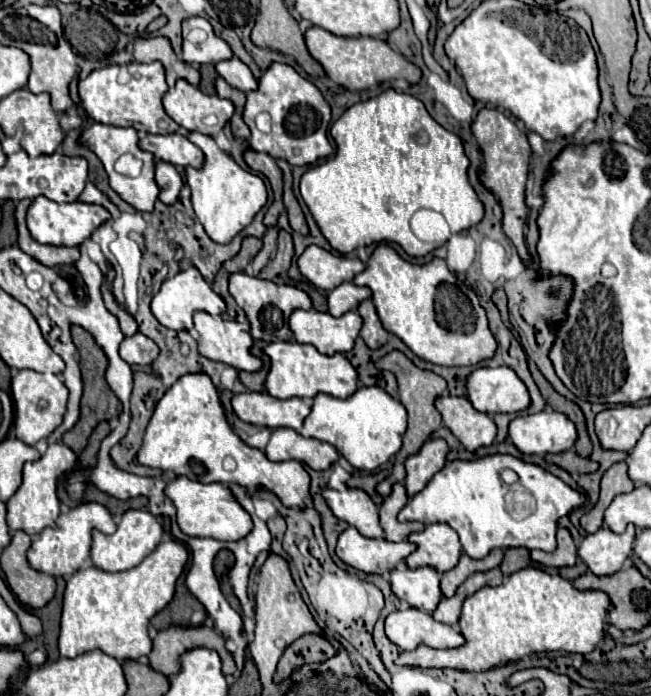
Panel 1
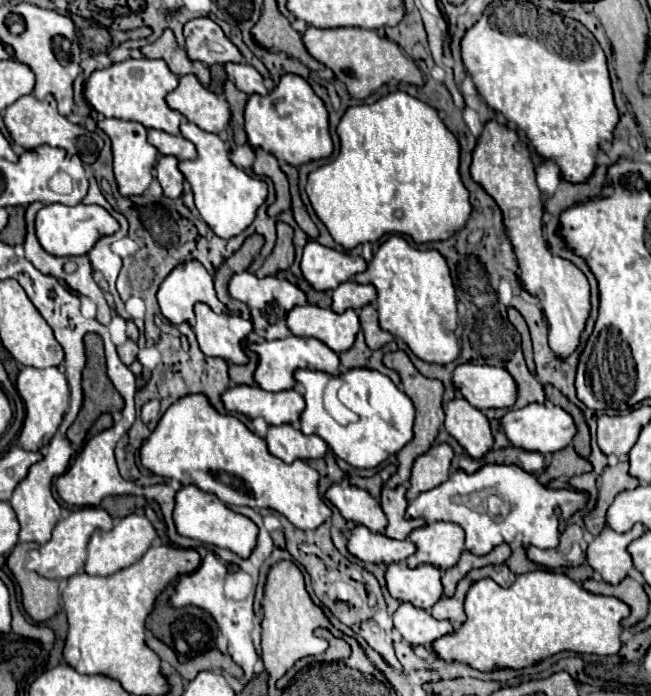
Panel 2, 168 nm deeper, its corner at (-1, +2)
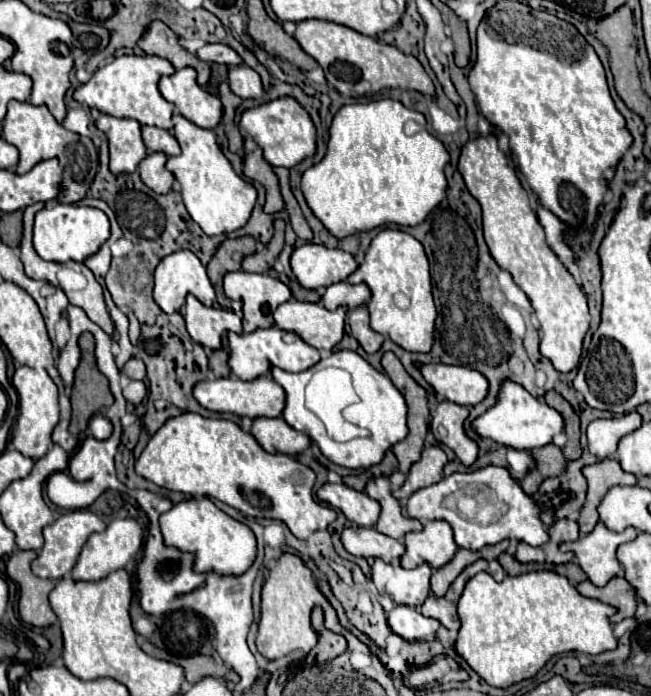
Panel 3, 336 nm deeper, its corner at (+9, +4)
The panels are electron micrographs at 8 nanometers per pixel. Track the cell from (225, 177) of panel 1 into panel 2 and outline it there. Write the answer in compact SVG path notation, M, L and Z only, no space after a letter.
M182 122L180 130L182 136L190 140L198 150L198 156L194 160L184 160L178 164L178 168L184 174L186 181L190 182L194 192L194 202L202 220L212 228L216 236L224 240L238 236L252 224L252 220L256 218L256 210L266 202L268 198L266 182L256 176L248 176L244 170L236 168L230 162L228 150L218 134L204 132L192 122Z

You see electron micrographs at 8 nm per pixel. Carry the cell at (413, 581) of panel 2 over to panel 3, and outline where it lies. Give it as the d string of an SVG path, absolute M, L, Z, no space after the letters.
M376 558L372 564L372 582L376 590L382 596L388 596L394 604L418 608L430 594L430 566L420 564L406 570Z

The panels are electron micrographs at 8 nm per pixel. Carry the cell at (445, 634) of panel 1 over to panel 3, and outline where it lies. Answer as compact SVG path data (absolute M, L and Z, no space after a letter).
M396 606L388 614L388 624L390 628L400 634L404 640L430 640L434 638L440 622L434 618L422 616L416 608L412 606Z

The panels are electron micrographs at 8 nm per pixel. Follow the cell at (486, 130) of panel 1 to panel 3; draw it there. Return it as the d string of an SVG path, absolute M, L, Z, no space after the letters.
M488 134L468 140L462 148L458 170L464 176L470 194L482 206L484 238L492 258L502 270L512 274L516 286L520 286L532 302L540 322L540 354L548 358L558 372L570 372L580 360L582 340L590 326L590 312L584 292L558 256L548 248L544 230L530 206L528 194L522 188L514 168L508 164L506 154L498 148L496 136Z

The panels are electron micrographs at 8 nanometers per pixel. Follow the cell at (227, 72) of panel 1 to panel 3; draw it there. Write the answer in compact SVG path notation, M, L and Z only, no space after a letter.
M246 64L232 66L228 70L228 82L230 82L230 90L238 94L240 98L260 98L262 96L262 80L258 72L248 68Z

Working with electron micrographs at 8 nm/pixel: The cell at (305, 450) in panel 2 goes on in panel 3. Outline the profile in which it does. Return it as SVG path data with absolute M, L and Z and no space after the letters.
M256 418L252 424L252 436L270 454L296 456L310 448L310 438L292 430L284 418Z

